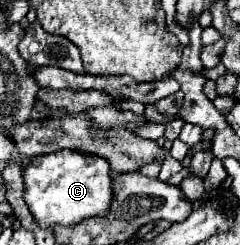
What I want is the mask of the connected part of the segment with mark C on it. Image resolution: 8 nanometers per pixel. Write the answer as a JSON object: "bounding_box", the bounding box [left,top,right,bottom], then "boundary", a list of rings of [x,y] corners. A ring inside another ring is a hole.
{"bounding_box":[24,151,112,229],"boundary":[[[56,151],[50,155],[34,157],[24,169],[26,203],[42,229],[54,225],[78,225],[92,217],[106,217],[112,207],[112,177],[110,165],[104,157],[82,151]]]}

